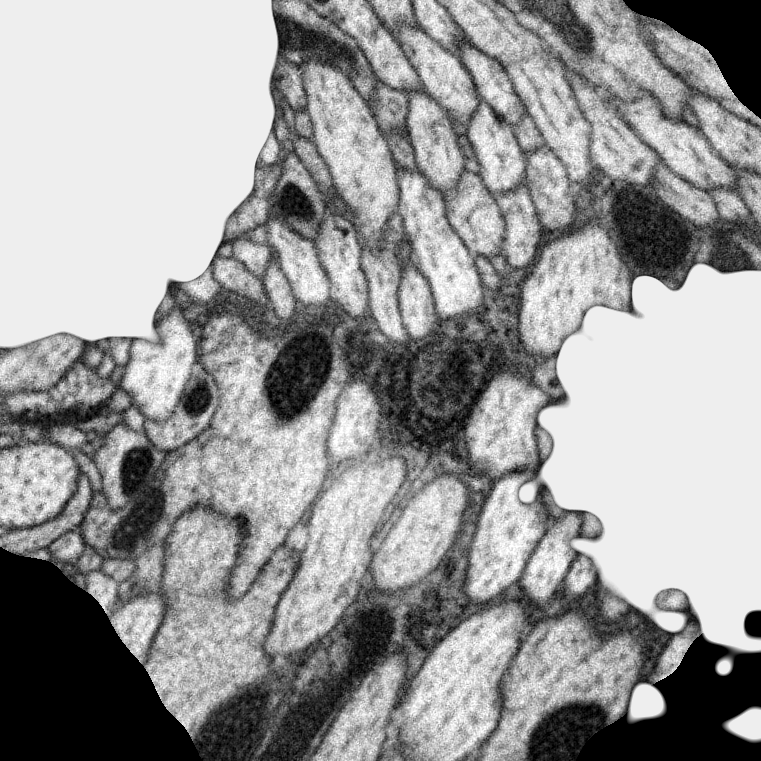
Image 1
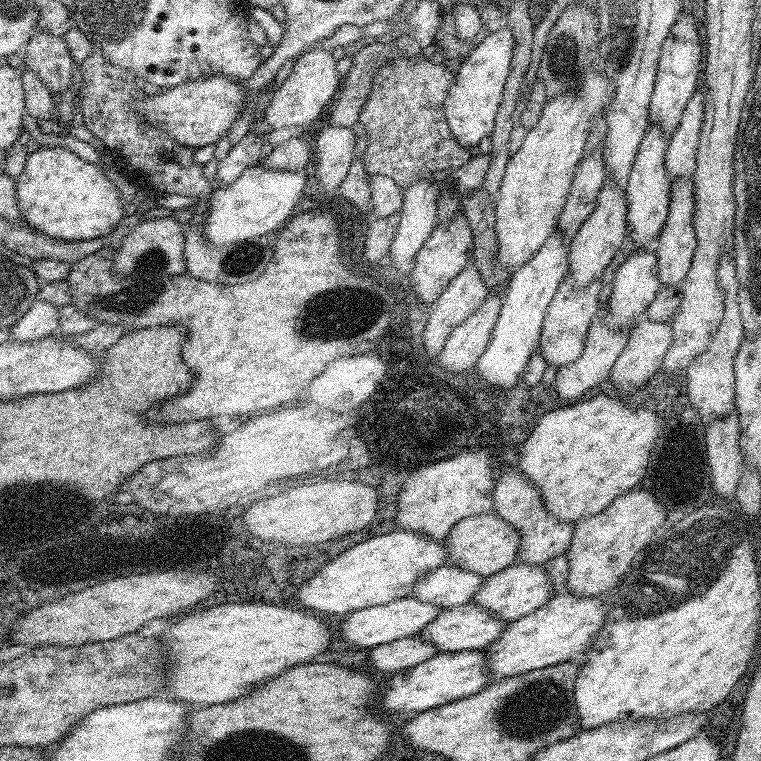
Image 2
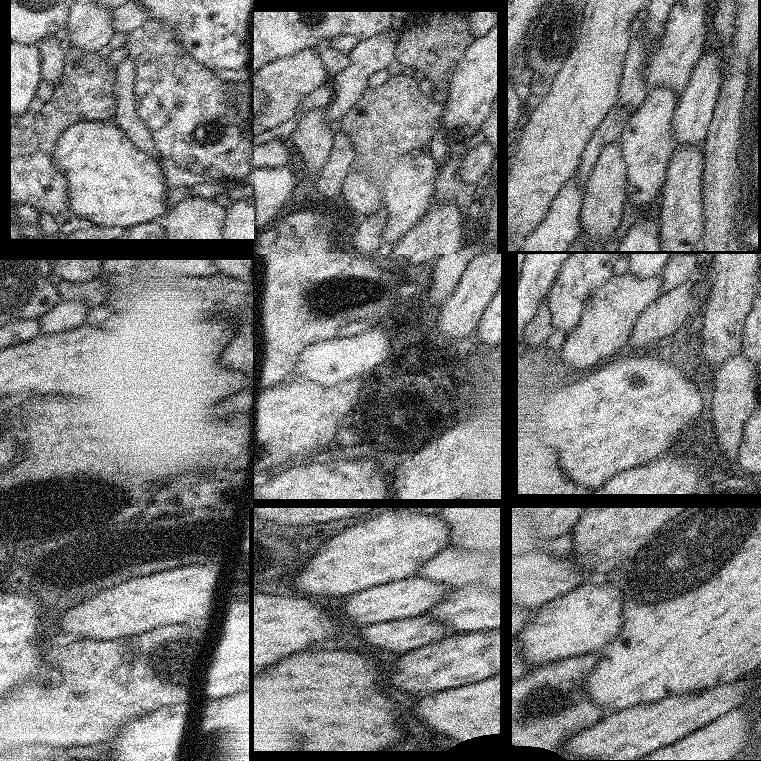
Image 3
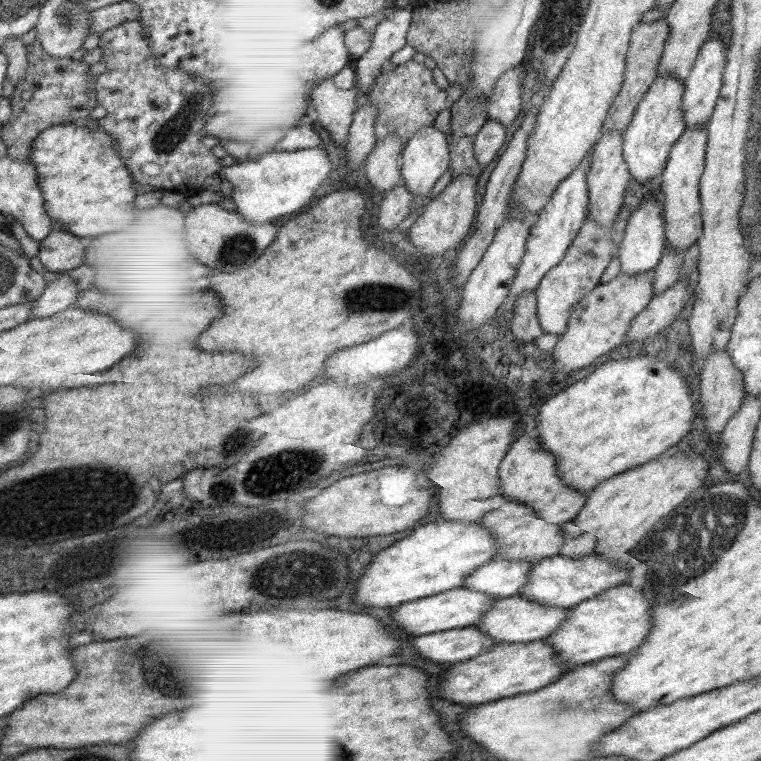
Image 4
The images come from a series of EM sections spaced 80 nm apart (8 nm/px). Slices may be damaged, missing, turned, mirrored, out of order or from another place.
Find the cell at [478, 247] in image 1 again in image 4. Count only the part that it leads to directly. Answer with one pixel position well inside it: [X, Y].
[563, 288]

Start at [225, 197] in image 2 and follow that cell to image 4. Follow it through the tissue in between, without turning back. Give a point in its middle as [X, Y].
[278, 183]

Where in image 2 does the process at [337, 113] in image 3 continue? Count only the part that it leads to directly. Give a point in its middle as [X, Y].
[353, 91]

